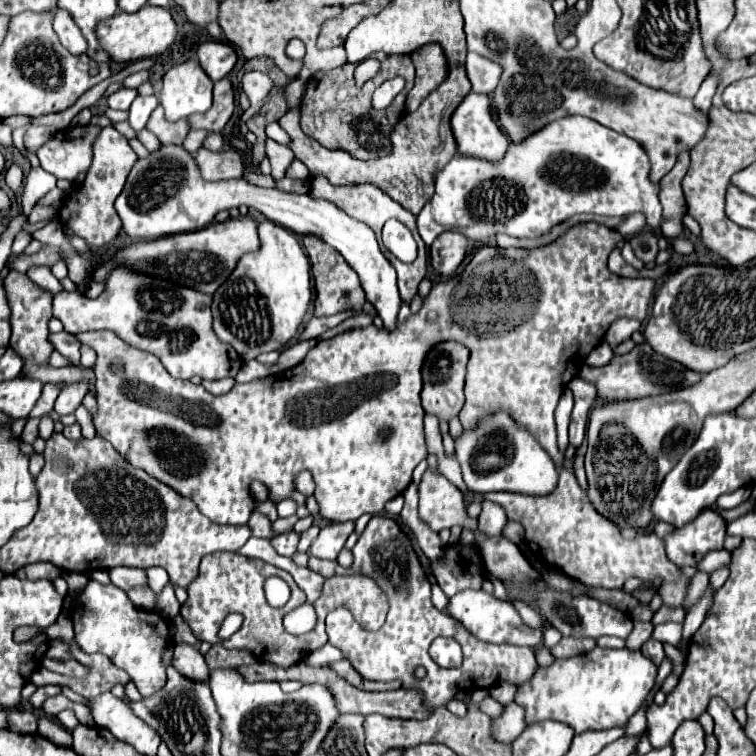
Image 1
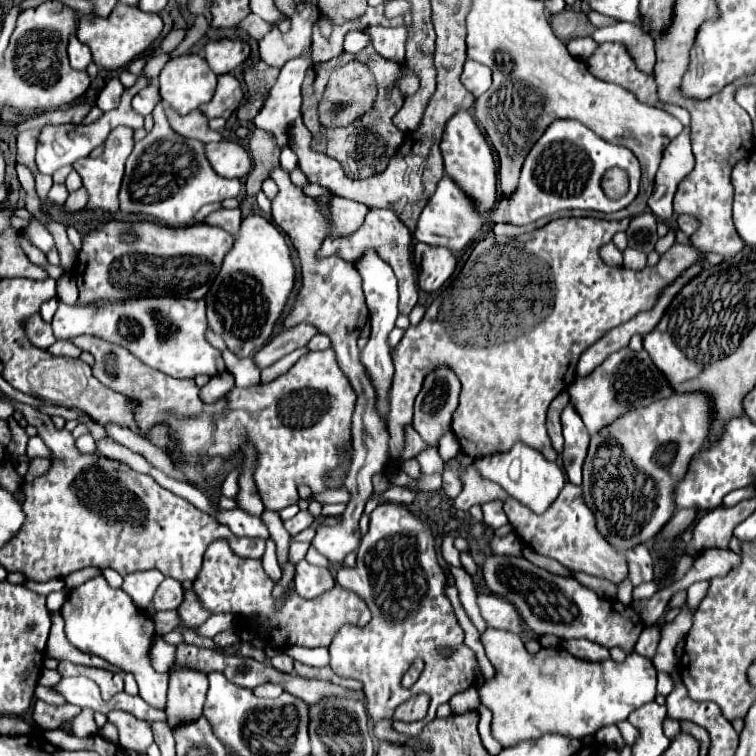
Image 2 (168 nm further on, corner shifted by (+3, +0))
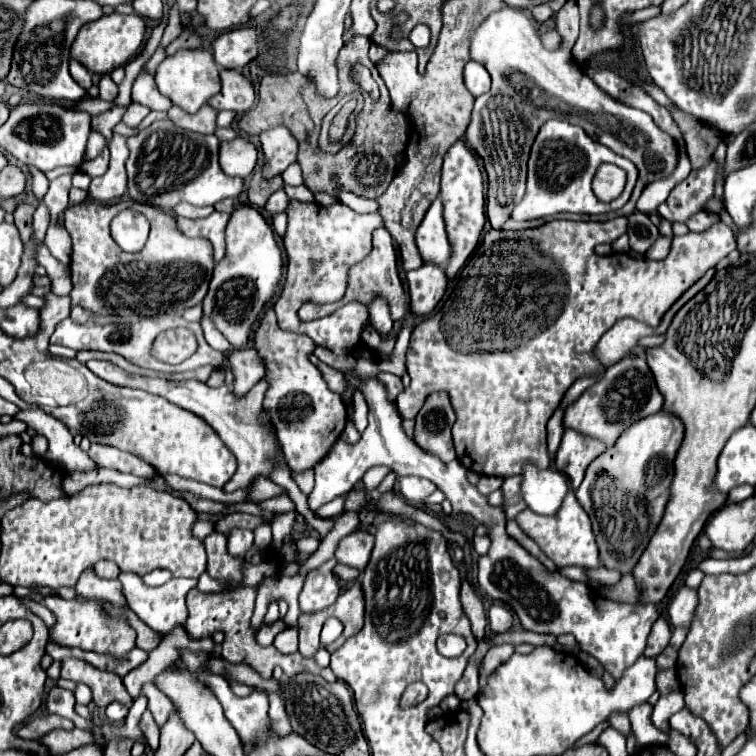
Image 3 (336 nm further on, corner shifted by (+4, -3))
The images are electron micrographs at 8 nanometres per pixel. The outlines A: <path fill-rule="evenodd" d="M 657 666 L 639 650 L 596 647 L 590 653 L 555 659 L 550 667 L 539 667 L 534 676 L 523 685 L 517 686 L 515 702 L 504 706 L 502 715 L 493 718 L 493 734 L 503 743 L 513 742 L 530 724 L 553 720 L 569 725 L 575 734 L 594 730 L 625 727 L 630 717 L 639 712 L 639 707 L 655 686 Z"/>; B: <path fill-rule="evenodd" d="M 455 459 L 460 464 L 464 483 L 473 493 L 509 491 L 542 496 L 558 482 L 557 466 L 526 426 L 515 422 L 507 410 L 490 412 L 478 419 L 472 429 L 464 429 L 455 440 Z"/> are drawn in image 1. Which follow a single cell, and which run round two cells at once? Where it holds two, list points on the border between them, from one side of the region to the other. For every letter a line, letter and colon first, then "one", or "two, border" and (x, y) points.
A: two, border (515, 702), (525, 710), (524, 719), (527, 725)
B: one

